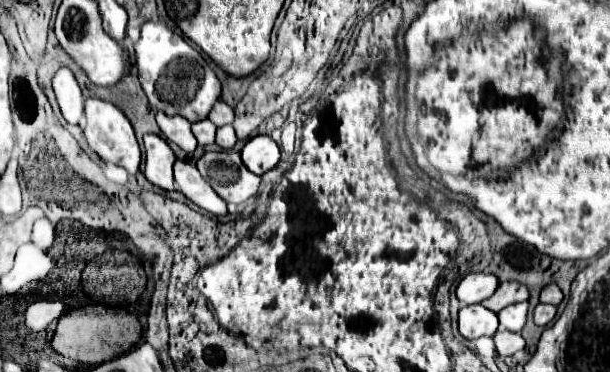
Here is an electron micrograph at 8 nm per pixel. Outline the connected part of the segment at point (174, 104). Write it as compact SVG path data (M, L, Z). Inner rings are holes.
M148 20L142 26L142 36L134 44L134 50L140 84L156 110L162 110L168 116L180 114L190 122L208 116L214 102L220 98L220 80L194 46L174 34L166 24Z

